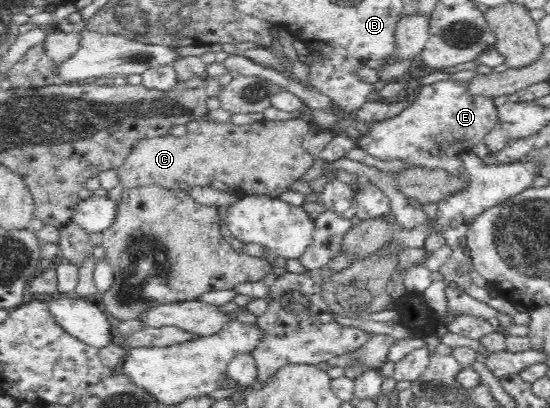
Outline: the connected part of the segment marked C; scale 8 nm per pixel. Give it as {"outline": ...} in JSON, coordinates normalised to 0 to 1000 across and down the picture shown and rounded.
{"outline":[[[542,287],[531,294],[484,294],[462,304],[424,304],[411,299],[349,297],[340,304],[340,326],[320,336],[311,328],[258,338],[245,346],[227,397],[211,414],[220,453],[229,463],[273,451],[291,451],[309,463],[342,468],[355,453],[382,453],[387,441],[402,441],[415,463],[438,461],[447,478],[464,473],[489,480],[507,480],[525,466],[538,444],[545,441],[555,422],[565,412],[571,382],[553,365],[551,336],[571,314],[564,292]]]}

